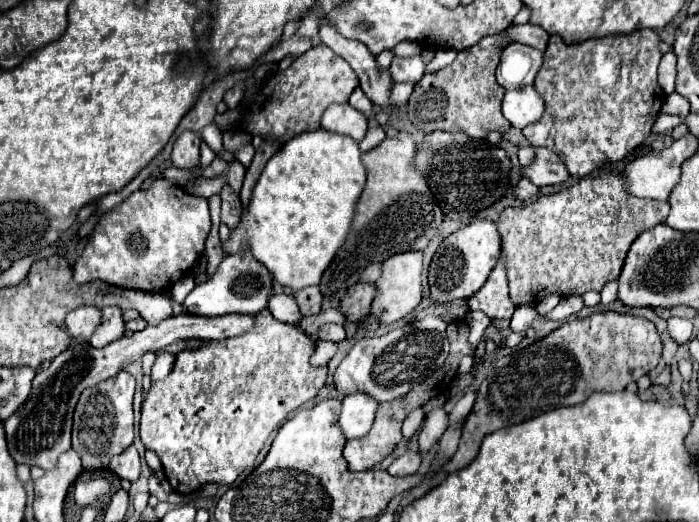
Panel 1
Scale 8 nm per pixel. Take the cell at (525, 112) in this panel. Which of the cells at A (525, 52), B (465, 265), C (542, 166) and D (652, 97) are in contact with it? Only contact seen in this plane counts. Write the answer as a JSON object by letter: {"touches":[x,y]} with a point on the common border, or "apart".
{"A":{"touches":[519,87]},"B":"apart","C":"apart","D":{"touches":[544,107]}}

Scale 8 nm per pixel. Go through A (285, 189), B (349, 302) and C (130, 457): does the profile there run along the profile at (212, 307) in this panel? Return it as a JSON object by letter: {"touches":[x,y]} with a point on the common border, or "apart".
{"A":{"touches":[255,258]},"B":"apart","C":"apart"}

